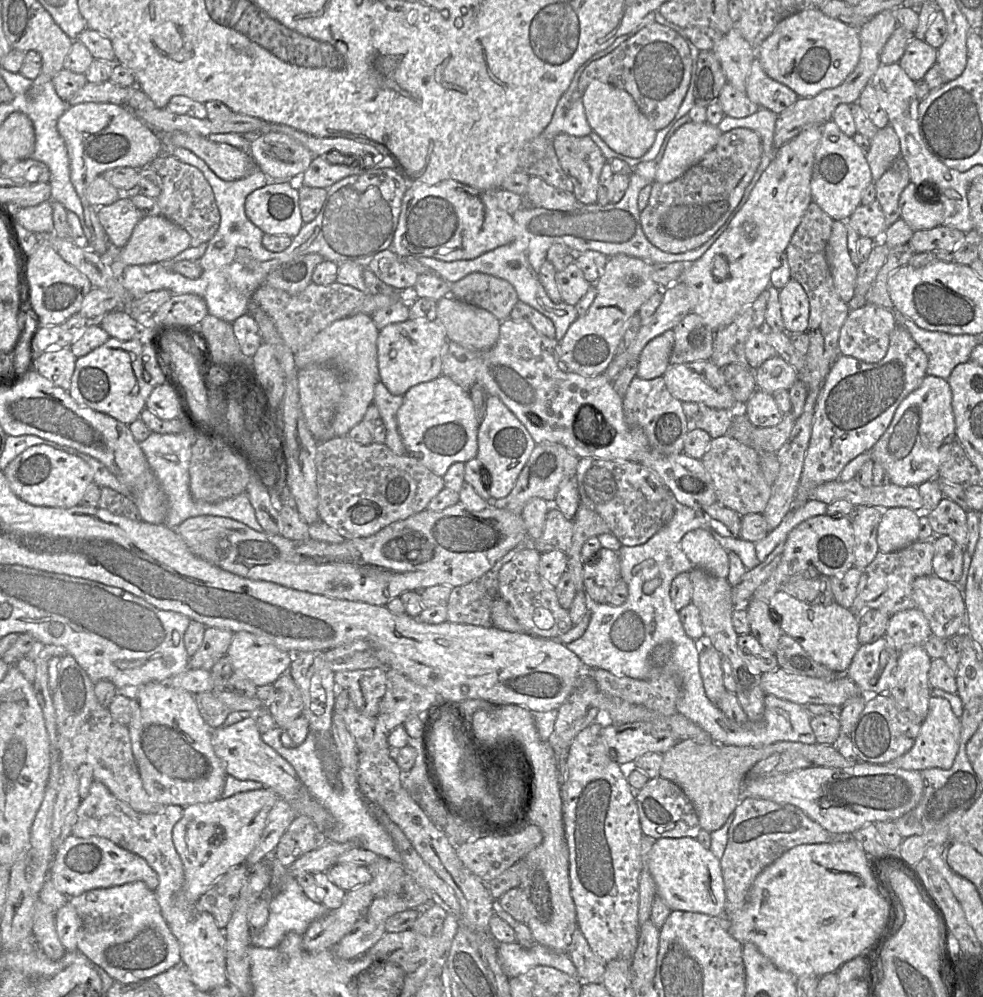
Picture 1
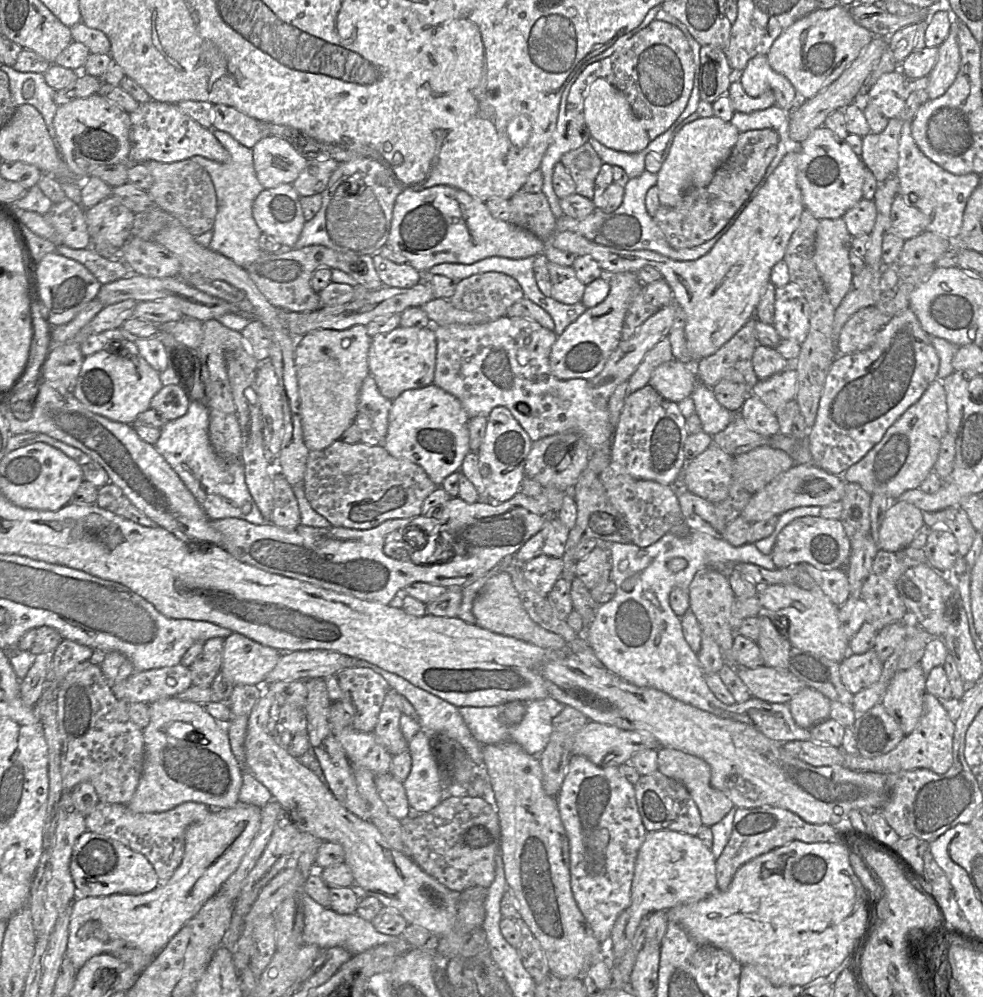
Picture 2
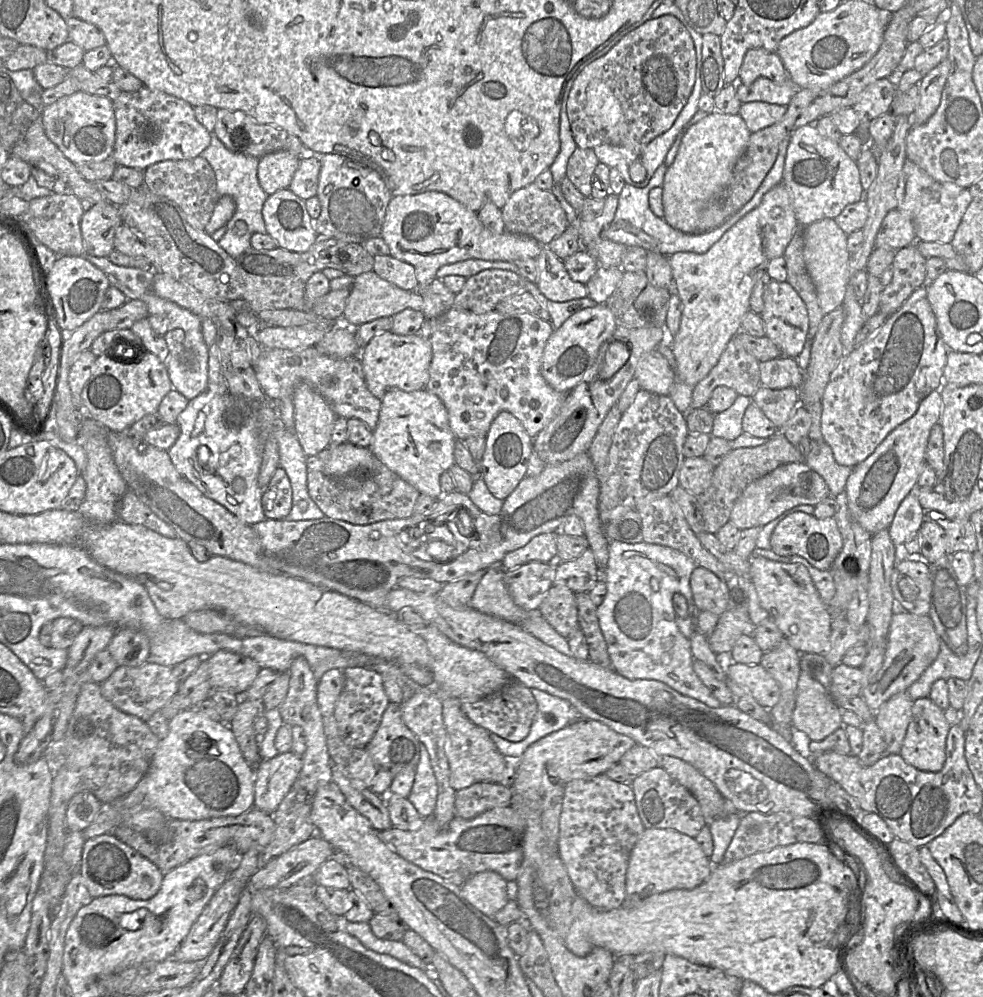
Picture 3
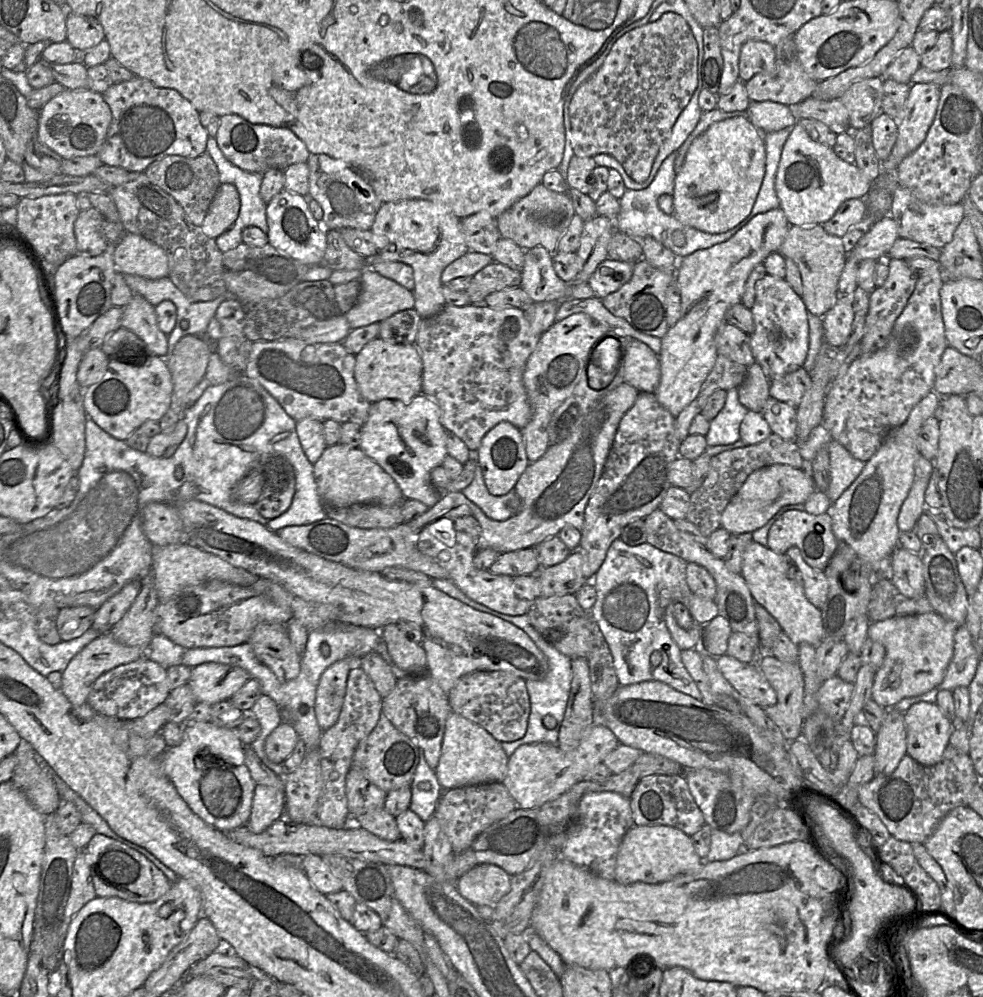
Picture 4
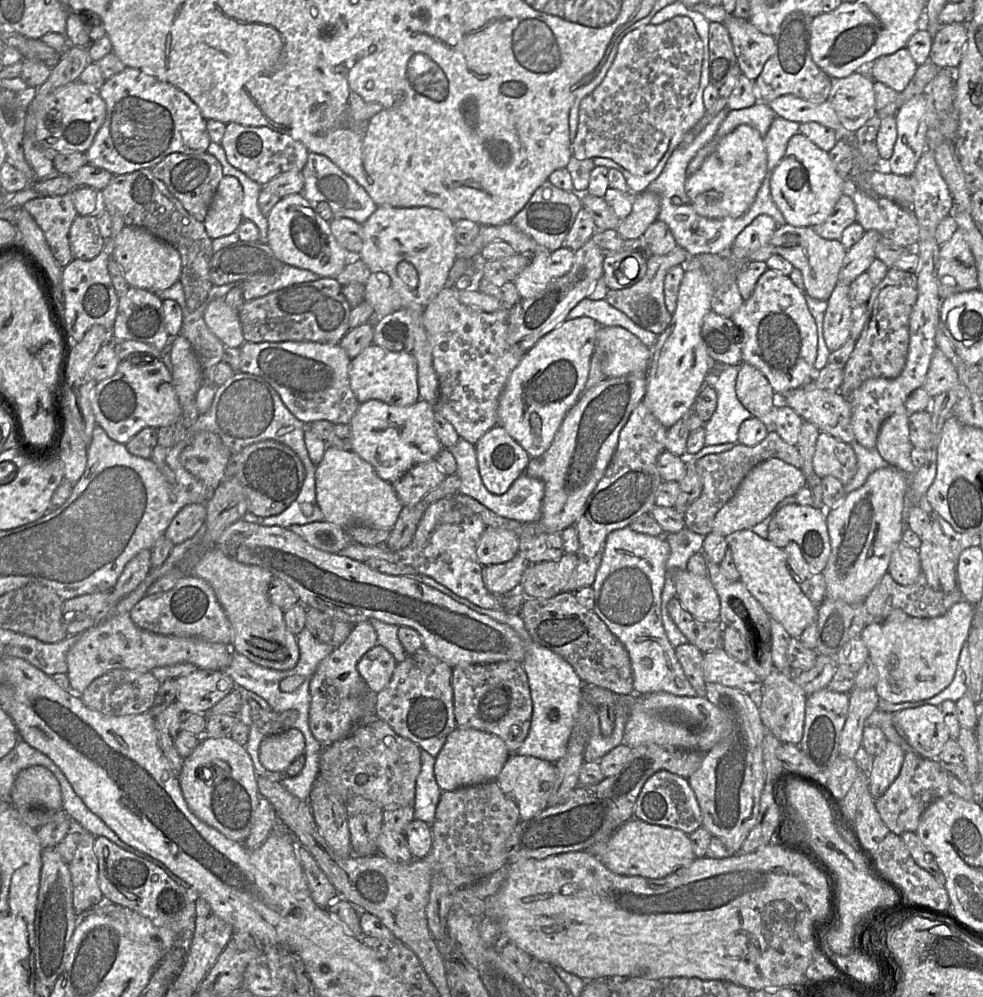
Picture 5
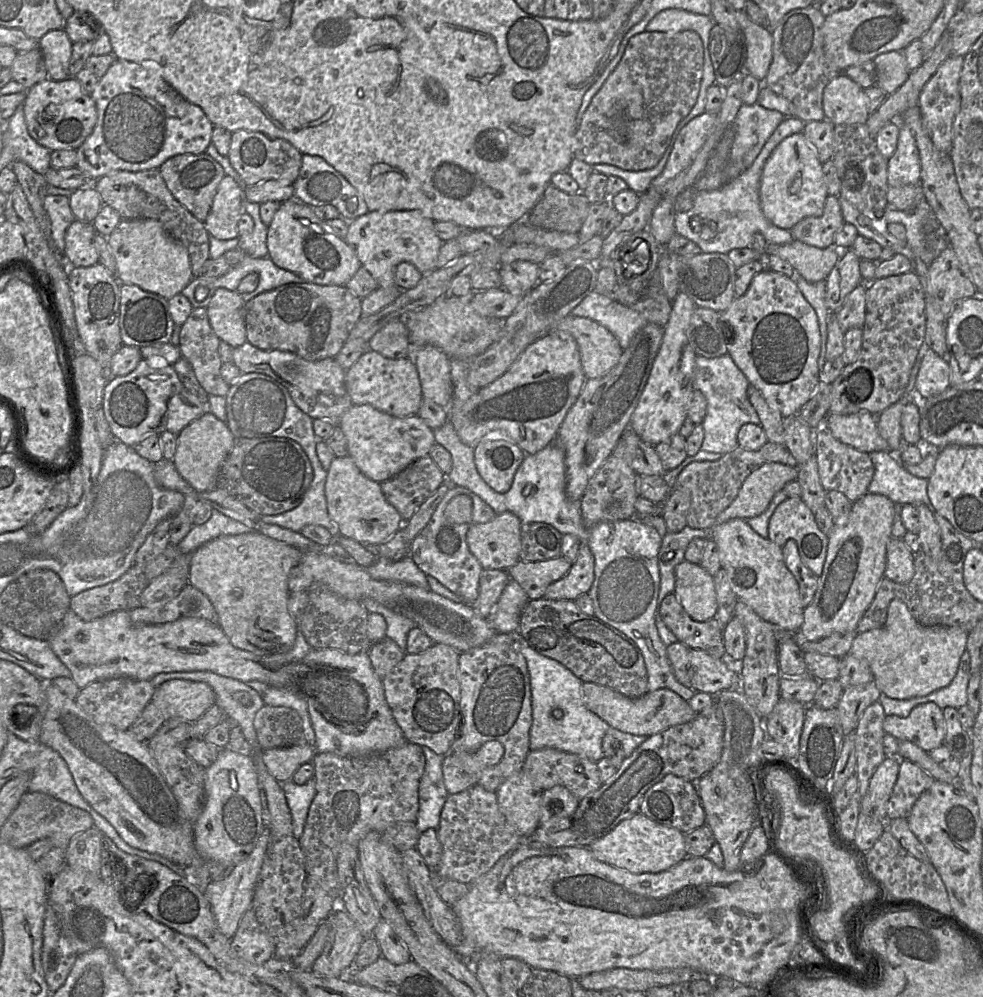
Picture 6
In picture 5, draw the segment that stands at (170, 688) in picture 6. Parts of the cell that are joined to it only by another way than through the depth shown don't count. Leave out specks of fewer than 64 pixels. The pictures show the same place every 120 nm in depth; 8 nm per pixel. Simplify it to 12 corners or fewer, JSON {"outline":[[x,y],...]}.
{"outline":[[224,671],[176,678],[184,711],[207,714],[236,687]]}

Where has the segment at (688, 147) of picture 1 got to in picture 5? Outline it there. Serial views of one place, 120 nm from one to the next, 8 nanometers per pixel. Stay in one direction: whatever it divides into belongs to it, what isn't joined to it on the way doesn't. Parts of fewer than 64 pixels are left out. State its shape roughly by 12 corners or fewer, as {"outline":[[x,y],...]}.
{"outline":[[739,125],[686,179],[703,217],[738,218],[767,174],[764,138]]}

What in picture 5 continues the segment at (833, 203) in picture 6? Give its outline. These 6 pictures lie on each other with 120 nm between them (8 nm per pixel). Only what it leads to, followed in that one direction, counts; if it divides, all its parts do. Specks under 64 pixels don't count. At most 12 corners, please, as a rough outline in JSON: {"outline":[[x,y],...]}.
{"outline":[[842,194],[825,222],[812,226],[827,240],[840,240],[856,222],[856,207]]}

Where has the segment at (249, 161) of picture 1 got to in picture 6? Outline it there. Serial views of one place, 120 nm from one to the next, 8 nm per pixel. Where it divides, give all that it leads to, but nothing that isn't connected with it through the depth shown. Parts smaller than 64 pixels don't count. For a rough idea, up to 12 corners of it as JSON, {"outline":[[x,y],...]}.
{"outline":[[115,60],[76,150],[90,185],[205,153],[214,126],[154,64]]}

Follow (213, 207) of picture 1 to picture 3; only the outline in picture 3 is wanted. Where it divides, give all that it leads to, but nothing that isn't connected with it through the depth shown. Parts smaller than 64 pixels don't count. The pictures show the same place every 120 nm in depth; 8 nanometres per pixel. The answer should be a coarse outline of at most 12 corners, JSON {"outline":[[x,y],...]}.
{"outline":[[202,156],[147,167],[142,187],[205,230],[219,195]]}

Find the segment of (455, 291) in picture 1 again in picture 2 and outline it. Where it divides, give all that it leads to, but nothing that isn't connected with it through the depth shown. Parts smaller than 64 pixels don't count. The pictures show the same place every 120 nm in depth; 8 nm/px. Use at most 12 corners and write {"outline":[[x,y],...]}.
{"outline":[[501,272],[458,282],[448,300],[489,320],[505,316],[523,297]]}

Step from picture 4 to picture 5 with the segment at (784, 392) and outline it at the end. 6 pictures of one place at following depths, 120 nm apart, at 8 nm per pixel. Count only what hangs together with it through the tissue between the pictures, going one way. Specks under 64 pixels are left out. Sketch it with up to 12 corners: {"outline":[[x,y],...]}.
{"outline":[[813,379],[778,396],[804,421],[855,441],[851,406]]}

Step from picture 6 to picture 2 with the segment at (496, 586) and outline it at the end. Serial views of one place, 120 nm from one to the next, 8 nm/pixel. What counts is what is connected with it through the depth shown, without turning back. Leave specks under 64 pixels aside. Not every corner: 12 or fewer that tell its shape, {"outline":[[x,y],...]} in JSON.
{"outline":[[554,517],[516,552],[526,563],[562,559],[569,532]]}

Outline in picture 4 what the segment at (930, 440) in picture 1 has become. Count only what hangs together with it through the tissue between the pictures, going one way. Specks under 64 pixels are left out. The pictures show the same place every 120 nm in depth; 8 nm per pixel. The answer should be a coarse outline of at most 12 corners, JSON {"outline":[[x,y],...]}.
{"outline":[[935,391],[832,503],[839,544],[874,574],[899,546]]}

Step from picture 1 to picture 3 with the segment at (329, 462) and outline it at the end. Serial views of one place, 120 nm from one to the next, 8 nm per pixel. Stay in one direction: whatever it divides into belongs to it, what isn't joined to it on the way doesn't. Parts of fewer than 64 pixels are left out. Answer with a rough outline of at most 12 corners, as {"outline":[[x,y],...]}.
{"outline":[[374,455],[365,475],[333,478],[307,456],[325,516],[355,525],[409,518],[421,495]]}

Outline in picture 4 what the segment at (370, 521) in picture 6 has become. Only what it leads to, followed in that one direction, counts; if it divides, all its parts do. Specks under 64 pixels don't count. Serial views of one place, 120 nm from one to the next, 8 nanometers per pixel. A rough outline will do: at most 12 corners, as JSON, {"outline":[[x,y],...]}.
{"outline":[[327,446],[313,464],[324,507],[405,499],[360,447]]}

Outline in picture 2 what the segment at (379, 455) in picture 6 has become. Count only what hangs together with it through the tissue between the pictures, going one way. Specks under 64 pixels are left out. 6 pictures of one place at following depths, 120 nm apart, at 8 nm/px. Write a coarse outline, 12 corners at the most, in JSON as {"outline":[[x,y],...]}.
{"outline":[[435,384],[392,400],[381,445],[441,487],[471,451],[460,401]]}

